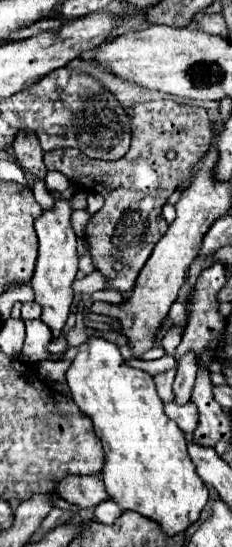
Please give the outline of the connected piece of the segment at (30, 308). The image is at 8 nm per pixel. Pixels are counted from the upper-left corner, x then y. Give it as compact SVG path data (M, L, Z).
M24 302L22 304L22 318L24 320L32 320L32 318L40 318L42 314L42 306L38 302Z

